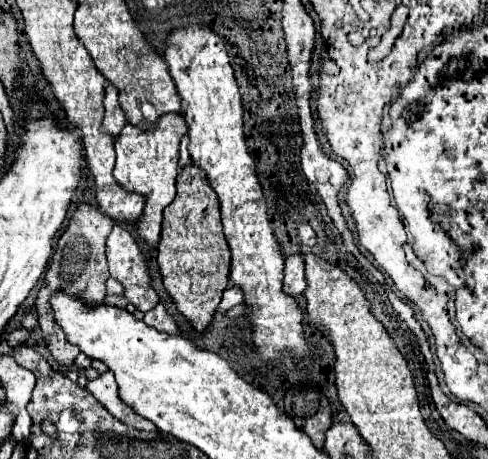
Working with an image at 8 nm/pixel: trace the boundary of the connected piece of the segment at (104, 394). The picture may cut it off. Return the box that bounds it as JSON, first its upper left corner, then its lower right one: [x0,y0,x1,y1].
[86,372,156,430]

